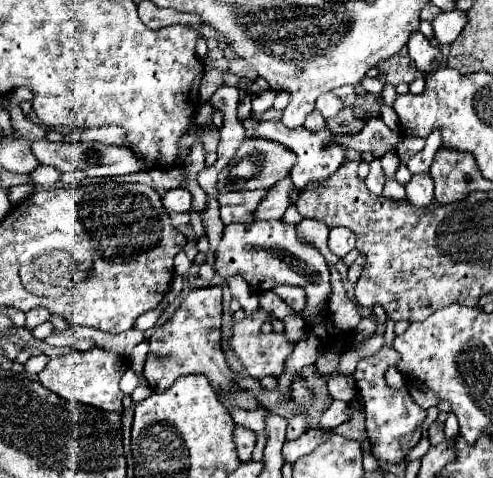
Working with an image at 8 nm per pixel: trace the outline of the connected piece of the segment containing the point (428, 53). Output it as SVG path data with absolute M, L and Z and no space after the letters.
M413 32L413 38L409 38L409 56L415 62L417 70L421 72L433 72L439 68L443 54L437 46L433 46L421 32Z

